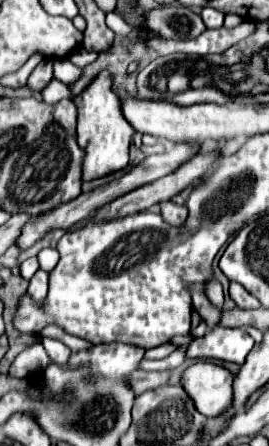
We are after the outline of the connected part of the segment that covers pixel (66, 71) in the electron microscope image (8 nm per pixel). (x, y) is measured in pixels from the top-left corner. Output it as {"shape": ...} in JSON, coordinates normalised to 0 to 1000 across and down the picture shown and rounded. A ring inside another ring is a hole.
{"shape":[[[249,128],[212,132],[212,137],[197,141],[197,155],[204,155],[204,177],[219,177],[219,182],[242,186],[242,191],[279,186],[279,182],[301,173],[301,164],[309,164],[309,155],[279,150]]]}

